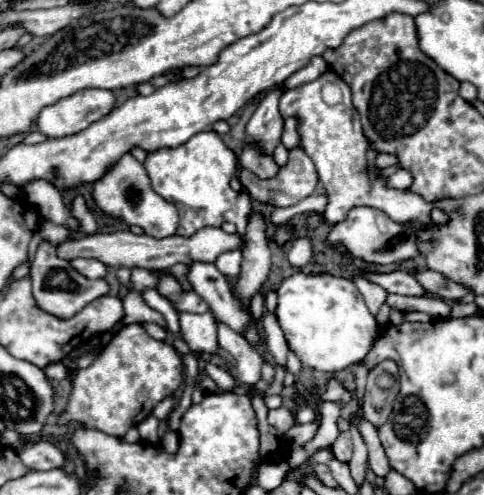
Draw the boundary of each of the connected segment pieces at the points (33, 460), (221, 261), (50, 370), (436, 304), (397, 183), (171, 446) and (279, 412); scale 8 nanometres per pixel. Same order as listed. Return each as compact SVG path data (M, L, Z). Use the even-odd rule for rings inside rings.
M36 443L32 447L26 447L18 455L20 455L22 463L26 467L30 467L32 471L48 471L48 469L64 467L64 463L66 463L64 453L52 443Z
M229 251L222 253L214 265L218 267L220 273L224 273L226 277L238 277L240 275L240 261L242 261L242 256L240 251Z
M56 361L56 363L50 363L46 369L44 369L44 373L46 373L46 377L48 379L64 379L64 377L68 377L68 367L62 363L62 361Z
M388 295L386 303L392 309L400 309L400 311L424 311L434 319L448 319L452 313L452 305L448 305L446 301L432 297L432 295L422 295L422 297Z
M400 169L388 179L388 185L394 189L408 189L412 185L412 173L408 169Z
M166 431L166 435L162 437L162 447L164 447L164 451L166 453L170 453L170 455L174 455L176 451L178 451L178 435L176 433L172 433L172 431Z
M280 407L280 409L272 409L272 411L268 411L268 423L270 423L272 427L276 427L278 431L286 433L296 421L294 421L292 413L290 413L286 407Z

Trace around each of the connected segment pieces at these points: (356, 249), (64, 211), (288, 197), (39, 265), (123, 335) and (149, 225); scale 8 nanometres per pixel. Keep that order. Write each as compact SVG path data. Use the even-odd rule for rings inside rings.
M354 207L342 223L334 225L334 229L328 235L328 241L346 247L354 257L360 257L366 263L374 263L374 265L390 265L396 261L410 259L418 253L414 225L394 223L382 211L372 207Z
M40 179L40 183L28 183L28 187L24 187L24 195L46 221L64 225L74 233L78 231L78 223L70 217L70 211L62 201L62 193L56 191L56 187Z
M296 149L290 151L286 167L282 167L274 179L262 181L252 171L242 169L242 185L262 203L290 207L314 193L318 175L312 159L302 149Z
M42 241L38 245L36 257L32 261L30 277L32 277L32 295L38 303L38 307L56 315L56 317L60 317L60 319L72 317L84 305L88 305L90 301L94 301L94 299L98 299L98 297L102 297L110 291L110 285L106 283L106 279L90 281L84 275L80 275L68 259L58 257L58 245L50 243L50 241Z
M124 325L110 339L110 343L102 347L102 351L96 355L92 365L88 365L86 369L78 369L74 373L68 405L64 413L58 417L58 425L82 423L106 435L122 437L130 427L136 427L144 417L148 417L156 403L170 397L180 387L182 381L184 381L184 363L172 345L152 339L142 325Z
M130 153L124 155L120 163L116 163L112 171L104 175L104 179L100 179L100 183L94 183L92 191L94 191L94 203L106 215L112 215L128 225L138 225L144 229L146 235L156 237L156 239L166 239L166 237L176 235L176 229L178 229L176 207L172 207L172 203L164 201L160 195L152 191L144 165L138 163Z

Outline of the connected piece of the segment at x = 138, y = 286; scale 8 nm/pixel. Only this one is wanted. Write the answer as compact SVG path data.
M132 269L132 285L134 285L134 289L136 291L144 291L148 287L154 289L156 283L158 283L160 273L164 273L164 271L154 273L154 271L144 271L144 269Z

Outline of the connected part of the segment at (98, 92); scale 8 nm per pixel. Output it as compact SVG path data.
M84 89L54 105L48 105L38 115L38 129L46 137L68 137L84 131L84 127L100 121L116 105L116 97L108 89Z

